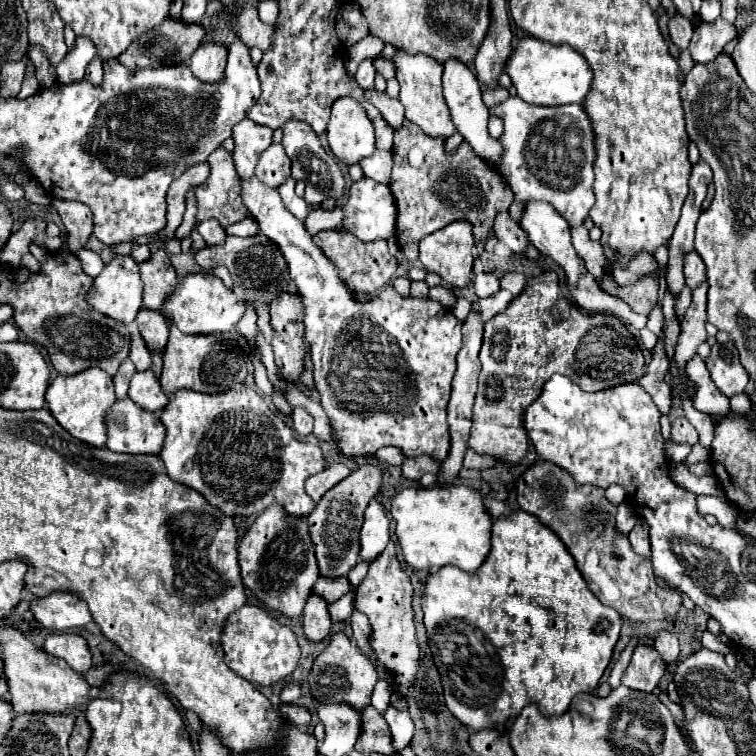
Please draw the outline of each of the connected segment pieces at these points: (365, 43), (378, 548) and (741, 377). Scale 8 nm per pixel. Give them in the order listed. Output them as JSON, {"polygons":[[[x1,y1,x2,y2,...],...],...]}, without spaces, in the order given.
{"polygons":[[[367,35,359,43,351,45,345,55,345,71,349,73,349,77,353,77,353,73,357,71,357,67,363,59,377,59,381,55,383,47,385,47,385,43,373,35]],[[373,499,365,509,365,521,359,531,359,543,359,555,367,563,371,563,389,543,389,519,377,499]],[[731,341,715,343,711,347,711,355,705,359,705,365,713,383,721,393,725,393,725,397,743,393,749,381,749,375,743,369,737,347]]]}

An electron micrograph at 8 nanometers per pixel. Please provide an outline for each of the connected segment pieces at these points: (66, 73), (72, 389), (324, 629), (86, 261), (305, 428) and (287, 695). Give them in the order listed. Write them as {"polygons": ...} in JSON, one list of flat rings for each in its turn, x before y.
{"polygons":[[[77,37,75,49,71,53,67,53,67,57,59,65,55,65,57,79,61,83,81,81,83,75,85,75,85,67,89,65,89,61,93,57,95,57,95,45,93,45,93,41,89,41,85,37]],[[101,367,85,369,85,373,75,373,73,377,61,377,57,375,45,393,45,403,51,415,57,419,57,423,69,431,79,441,85,441,95,447,105,445,105,413,115,401,113,381,111,375,107,375]],[[309,595,305,609,303,609,303,635,305,639,313,641,313,643,321,643,329,631,331,631,331,619,329,619,329,611,327,611,327,603,317,597,317,595]],[[81,249,81,251,77,253,77,257,79,257,79,261,81,261,81,265,83,265,83,269,85,269,87,275,97,277,97,275,101,273,103,261,101,261,101,257,99,257,97,253,93,253,93,251,89,251,89,249]],[[295,407,291,419,293,419,293,429,295,429,295,433,299,437,305,437,305,435,309,435,313,431,313,417,305,409]],[[289,683,283,691,281,691,281,701,283,703,295,703,299,699,301,691,299,691,299,685,297,683]]]}

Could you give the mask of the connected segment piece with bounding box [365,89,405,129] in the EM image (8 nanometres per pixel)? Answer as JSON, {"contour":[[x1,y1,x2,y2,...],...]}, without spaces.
{"contour":[[365,89,365,99,375,105,381,113,381,117,393,127,399,129,403,119,405,119,405,109,399,103,399,99,391,99,387,93,379,93,375,89]]}

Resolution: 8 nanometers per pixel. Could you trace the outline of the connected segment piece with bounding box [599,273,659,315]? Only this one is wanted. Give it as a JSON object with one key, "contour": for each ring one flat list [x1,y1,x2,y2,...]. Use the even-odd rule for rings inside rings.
{"contour":[[609,273,601,279,601,291,621,297,635,313,649,315,653,305,657,303,659,277,645,277,645,281,637,281,637,285,617,285]]}

